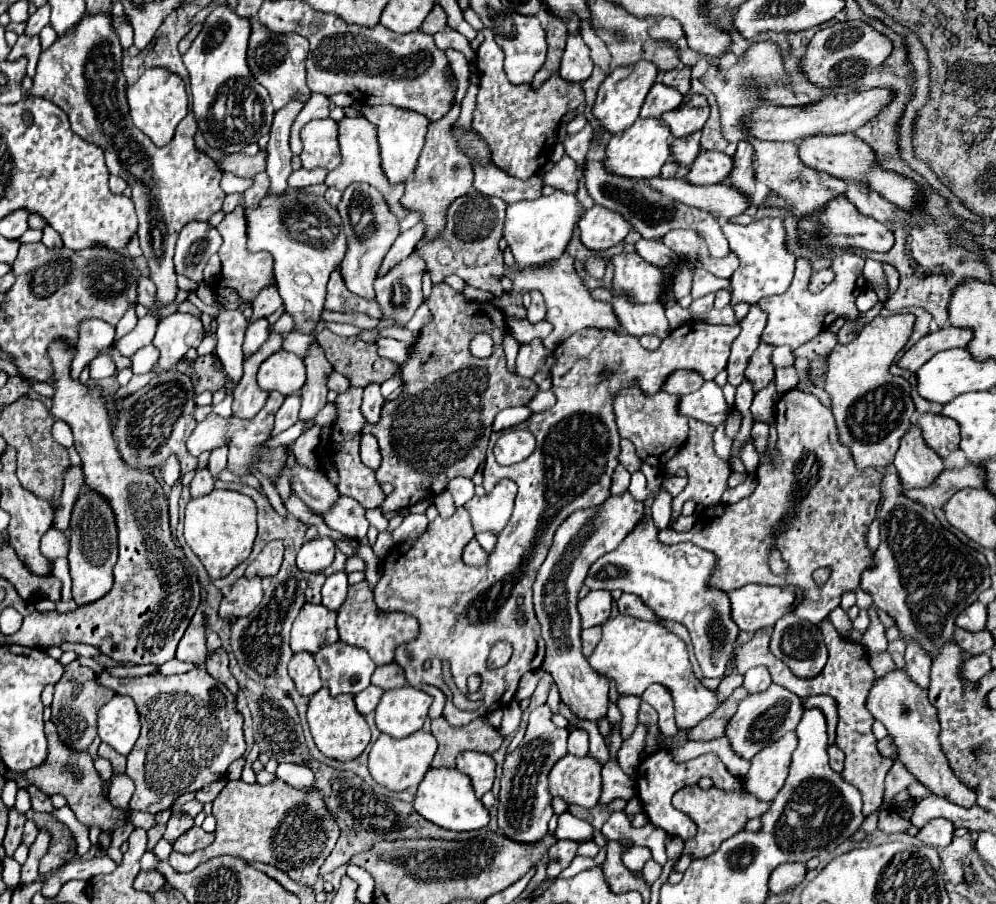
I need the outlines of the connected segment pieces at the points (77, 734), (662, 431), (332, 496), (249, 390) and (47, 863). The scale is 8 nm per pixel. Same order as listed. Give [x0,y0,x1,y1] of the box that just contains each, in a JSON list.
[[51,660,113,750],[615,388,689,472],[285,450,339,512],[233,334,283,420],[27,810,77,874]]

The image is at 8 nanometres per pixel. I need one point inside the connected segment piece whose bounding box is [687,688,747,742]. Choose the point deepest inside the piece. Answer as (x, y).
(713, 726)

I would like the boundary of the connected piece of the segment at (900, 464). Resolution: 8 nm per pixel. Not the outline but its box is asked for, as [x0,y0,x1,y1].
[895,424,943,488]

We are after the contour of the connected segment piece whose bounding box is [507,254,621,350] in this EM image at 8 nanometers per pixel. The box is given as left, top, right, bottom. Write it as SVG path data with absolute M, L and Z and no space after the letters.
M563 254L559 260L545 264L541 268L527 268L519 272L517 266L511 266L507 270L513 274L513 292L519 294L521 290L539 290L545 296L545 302L547 302L545 320L553 324L553 332L543 340L545 348L553 350L557 344L561 344L565 338L579 332L581 328L609 328L609 330L621 332L621 324L617 324L613 306L609 302L599 302L591 298L591 292L575 272L573 258L569 254Z

